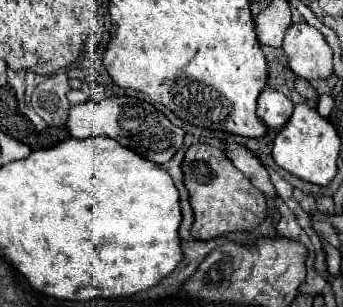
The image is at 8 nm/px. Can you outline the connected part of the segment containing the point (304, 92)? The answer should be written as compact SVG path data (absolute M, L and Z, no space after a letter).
M298 79L298 93L300 93L302 97L306 97L306 99L318 103L318 97L320 97L320 95L314 91L314 87L312 87L306 79Z

